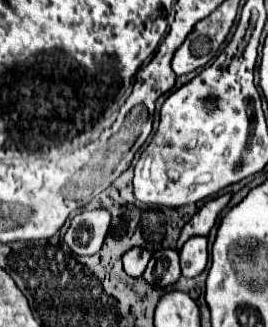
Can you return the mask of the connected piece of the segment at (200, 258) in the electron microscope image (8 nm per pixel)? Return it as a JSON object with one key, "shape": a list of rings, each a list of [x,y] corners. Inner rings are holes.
{"shape":[[[196,236],[190,238],[182,250],[180,250],[180,266],[182,266],[182,276],[186,278],[194,278],[198,276],[208,262],[208,250],[206,250],[206,238],[204,236]]]}

